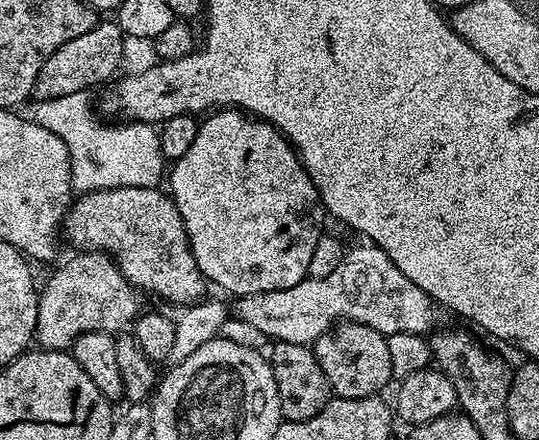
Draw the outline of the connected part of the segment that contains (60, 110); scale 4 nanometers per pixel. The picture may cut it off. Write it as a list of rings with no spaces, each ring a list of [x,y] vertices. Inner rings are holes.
[[[87,93],[71,94],[70,96],[58,96],[54,100],[45,102],[37,101],[36,114],[34,121],[46,132],[52,132],[66,144],[68,155],[72,161],[72,188],[76,192],[87,192],[89,190],[110,190],[112,188],[150,188],[151,186],[159,187],[160,177],[165,177],[166,159],[162,148],[160,147],[160,135],[155,125],[146,122],[133,122],[131,120],[121,121],[116,126],[103,126],[102,123],[96,122],[97,111],[88,103],[89,95]]]

